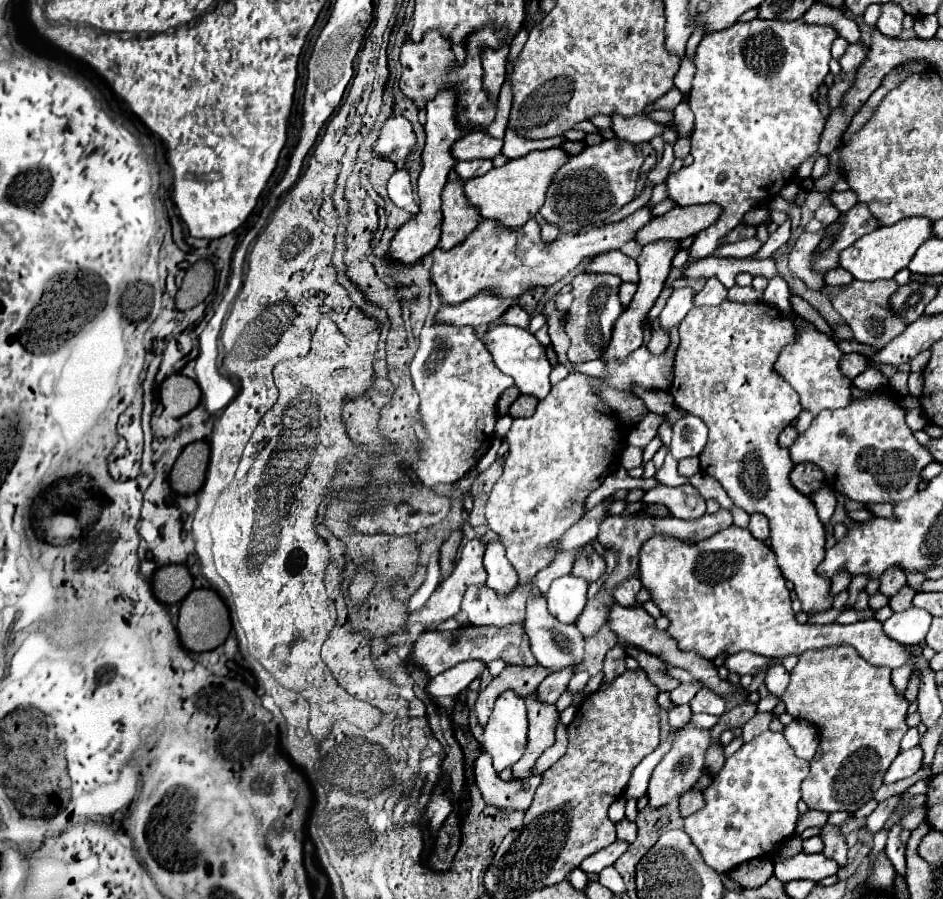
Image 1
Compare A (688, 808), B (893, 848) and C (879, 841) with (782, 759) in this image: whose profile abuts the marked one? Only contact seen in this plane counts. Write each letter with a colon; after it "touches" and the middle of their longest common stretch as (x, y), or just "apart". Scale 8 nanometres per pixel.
A: touches (697, 809)
B: apart
C: apart

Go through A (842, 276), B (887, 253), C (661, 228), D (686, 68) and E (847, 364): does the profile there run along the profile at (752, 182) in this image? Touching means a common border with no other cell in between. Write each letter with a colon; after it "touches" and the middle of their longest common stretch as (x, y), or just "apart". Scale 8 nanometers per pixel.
A: apart
B: apart
C: touches (702, 204)
D: touches (692, 78)
E: apart

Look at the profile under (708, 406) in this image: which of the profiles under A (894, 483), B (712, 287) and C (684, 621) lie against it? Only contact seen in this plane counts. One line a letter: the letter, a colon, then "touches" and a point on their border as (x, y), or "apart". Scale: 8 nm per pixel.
A: touches (790, 457)
B: touches (711, 305)
C: touches (776, 561)

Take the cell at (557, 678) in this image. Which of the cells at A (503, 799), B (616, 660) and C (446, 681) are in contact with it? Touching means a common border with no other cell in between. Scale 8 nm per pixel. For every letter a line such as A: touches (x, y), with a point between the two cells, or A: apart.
A: apart
B: apart
C: apart

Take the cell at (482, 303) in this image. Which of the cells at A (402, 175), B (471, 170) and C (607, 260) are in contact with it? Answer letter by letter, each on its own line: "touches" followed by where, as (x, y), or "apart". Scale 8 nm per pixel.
A: apart
B: apart
C: apart

